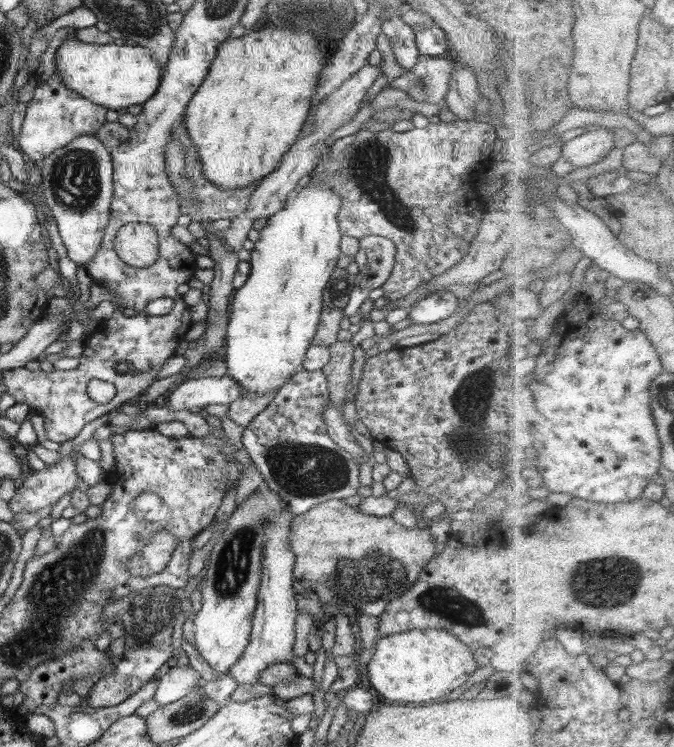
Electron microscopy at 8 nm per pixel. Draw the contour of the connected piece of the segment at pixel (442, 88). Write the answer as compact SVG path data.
M420 55L412 72L406 72L390 83L407 92L416 102L439 104L444 102L452 76L452 63L448 57Z

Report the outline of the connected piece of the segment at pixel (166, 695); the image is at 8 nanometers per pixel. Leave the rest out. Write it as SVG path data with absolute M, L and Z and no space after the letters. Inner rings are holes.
M192 665L166 668L157 676L158 687L153 700L159 706L174 702L192 692L200 684L200 678L200 673Z

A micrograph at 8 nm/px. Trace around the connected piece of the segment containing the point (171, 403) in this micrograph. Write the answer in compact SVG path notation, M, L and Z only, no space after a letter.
M225 372L221 376L208 376L188 379L177 385L178 388L162 403L172 411L188 410L199 412L208 405L222 404L230 405L241 395L245 394L244 389Z

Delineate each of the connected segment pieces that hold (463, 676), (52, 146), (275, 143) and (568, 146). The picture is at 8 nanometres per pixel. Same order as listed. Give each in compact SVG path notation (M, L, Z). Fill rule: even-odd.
M434 628L381 635L372 652L365 670L370 684L383 701L394 700L403 705L438 700L460 688L479 667L472 648L451 632Z
M55 71L44 83L40 83L35 90L33 98L26 103L26 115L22 123L20 138L18 138L18 151L20 151L30 165L41 164L59 148L64 148L71 140L84 134L95 134L107 121L108 108L98 106L86 100L76 91L65 87L59 80Z
M291 22L274 26L258 26L238 38L228 38L218 53L204 82L183 114L183 127L196 146L206 180L218 189L228 191L244 188L274 172L282 157L296 142L308 113L312 112L311 98L317 87L318 75L336 50L314 37L314 33L290 27Z
M594 128L563 145L563 156L575 167L599 164L611 155L619 144L615 130Z

